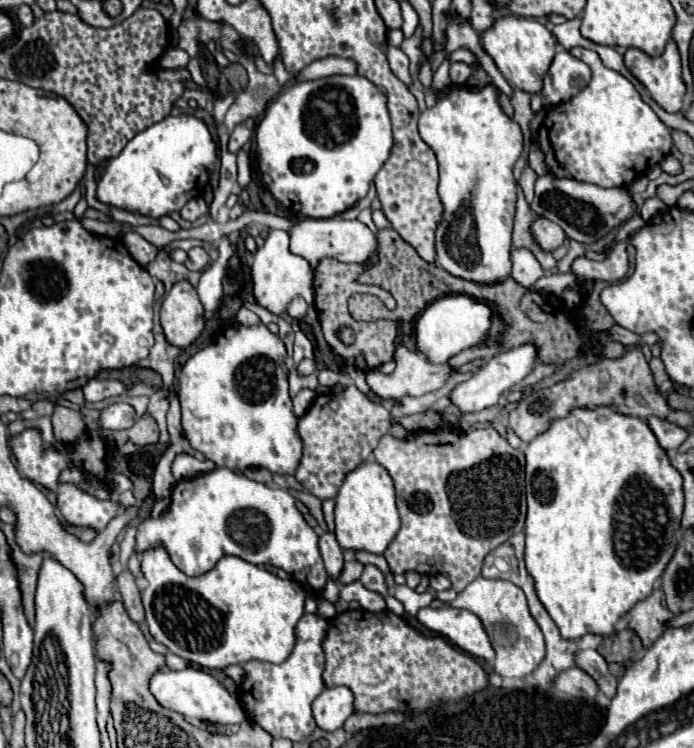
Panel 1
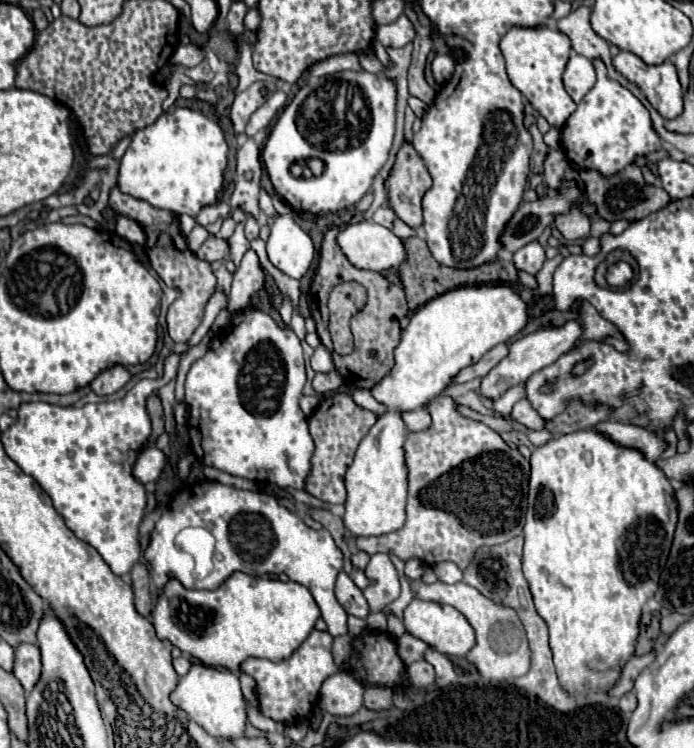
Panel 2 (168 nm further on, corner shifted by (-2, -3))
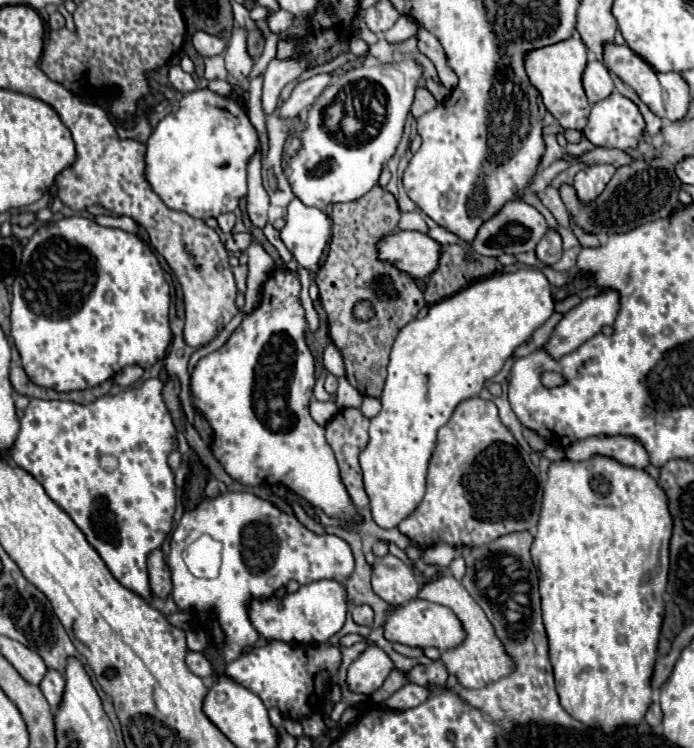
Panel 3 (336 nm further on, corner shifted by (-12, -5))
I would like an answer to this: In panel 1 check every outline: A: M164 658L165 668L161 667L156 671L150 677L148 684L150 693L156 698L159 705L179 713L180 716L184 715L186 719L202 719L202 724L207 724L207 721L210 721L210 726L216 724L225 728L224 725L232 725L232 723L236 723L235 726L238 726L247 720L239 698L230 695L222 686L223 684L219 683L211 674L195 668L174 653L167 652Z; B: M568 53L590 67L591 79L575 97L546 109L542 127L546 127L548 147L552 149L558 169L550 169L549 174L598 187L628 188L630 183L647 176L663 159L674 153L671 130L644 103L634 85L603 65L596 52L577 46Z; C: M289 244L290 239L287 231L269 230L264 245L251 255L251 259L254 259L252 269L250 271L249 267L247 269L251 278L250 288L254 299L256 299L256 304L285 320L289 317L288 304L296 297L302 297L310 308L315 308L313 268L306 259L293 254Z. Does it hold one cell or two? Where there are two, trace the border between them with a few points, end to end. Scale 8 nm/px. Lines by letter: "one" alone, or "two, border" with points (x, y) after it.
A: two, border (189, 665), (180, 670), (164, 668)
B: one
C: one

